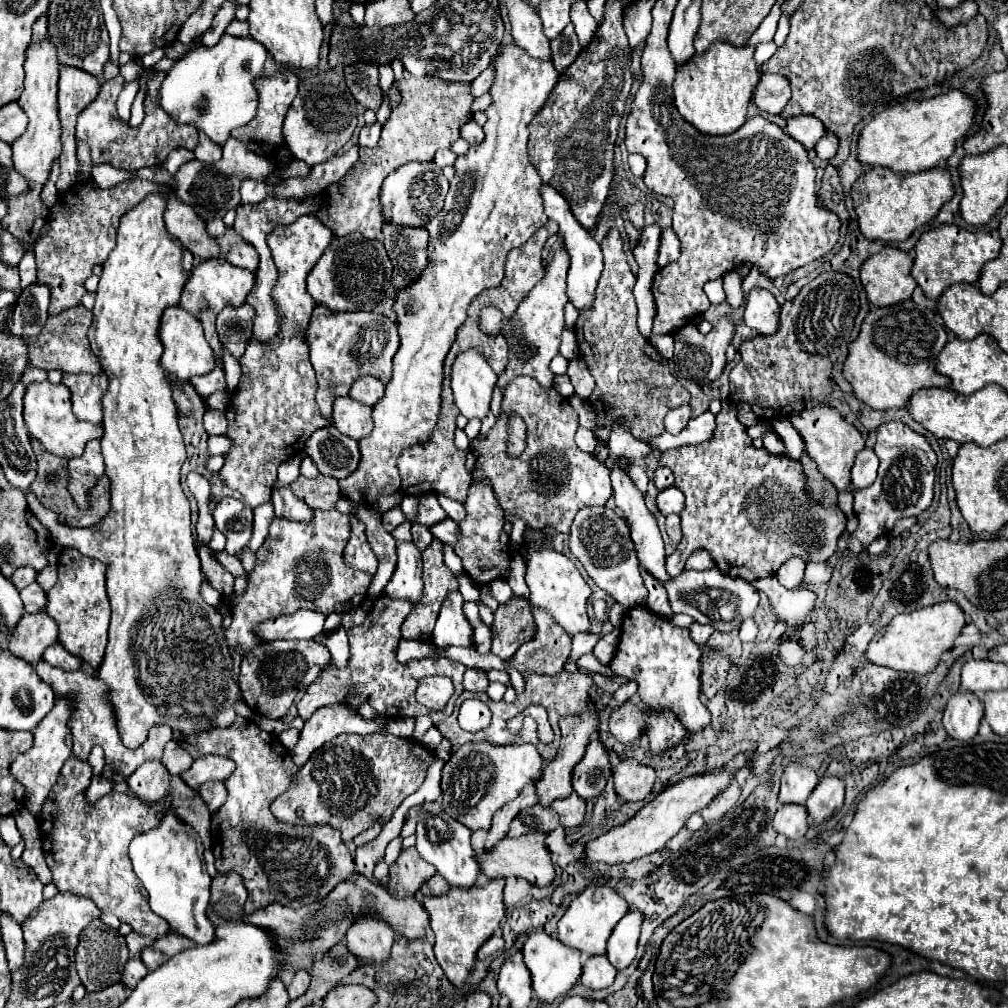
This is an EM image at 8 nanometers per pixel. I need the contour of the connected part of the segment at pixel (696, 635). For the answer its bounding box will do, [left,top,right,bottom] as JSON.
[689,623,715,647]

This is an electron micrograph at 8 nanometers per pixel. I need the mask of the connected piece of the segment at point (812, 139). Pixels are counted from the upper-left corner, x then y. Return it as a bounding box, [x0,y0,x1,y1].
[787,115,825,151]

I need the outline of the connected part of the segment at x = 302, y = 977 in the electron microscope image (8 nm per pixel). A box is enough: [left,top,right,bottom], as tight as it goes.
[287,971,311,999]

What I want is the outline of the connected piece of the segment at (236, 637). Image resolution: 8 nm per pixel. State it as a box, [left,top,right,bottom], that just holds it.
[225,509,373,653]

